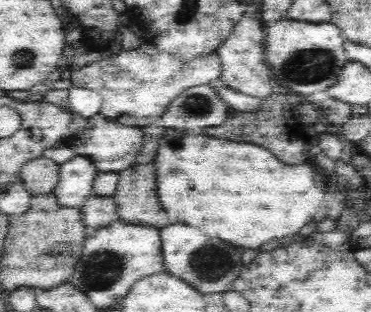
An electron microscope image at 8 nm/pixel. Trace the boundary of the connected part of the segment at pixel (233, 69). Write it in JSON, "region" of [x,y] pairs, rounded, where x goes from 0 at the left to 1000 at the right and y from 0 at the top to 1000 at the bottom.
{"region":[[[695,54],[652,61],[585,157],[593,163],[598,199],[590,266],[644,301],[677,304],[706,321],[752,285],[728,218],[714,202],[712,131],[714,80]]]}

